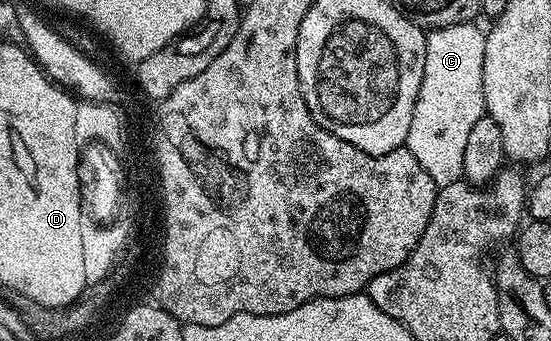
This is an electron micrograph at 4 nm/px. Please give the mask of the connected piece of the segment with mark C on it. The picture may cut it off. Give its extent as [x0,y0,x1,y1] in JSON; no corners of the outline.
[405,23,486,187]

